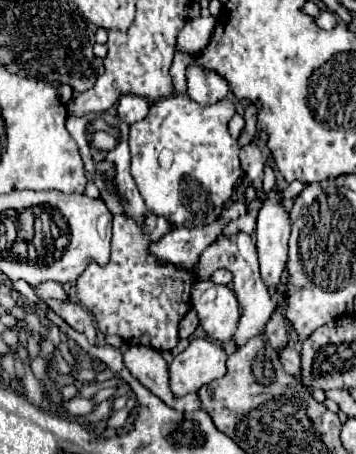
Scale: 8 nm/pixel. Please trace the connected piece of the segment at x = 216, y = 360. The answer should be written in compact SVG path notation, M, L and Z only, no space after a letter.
M195 338L191 340L191 344L187 346L187 350L183 350L181 354L175 356L173 364L169 366L169 374L171 374L171 390L175 396L185 396L189 392L197 392L203 384L209 384L211 380L225 376L227 374L227 352L223 350L223 346L215 340L209 338Z

